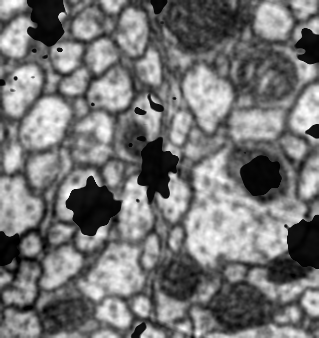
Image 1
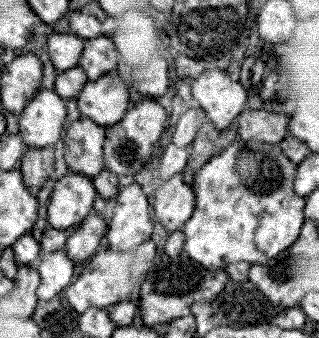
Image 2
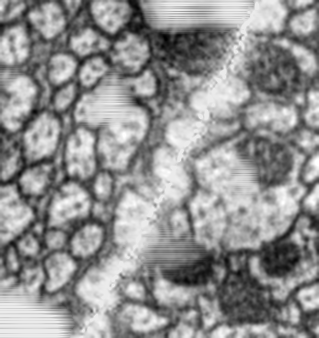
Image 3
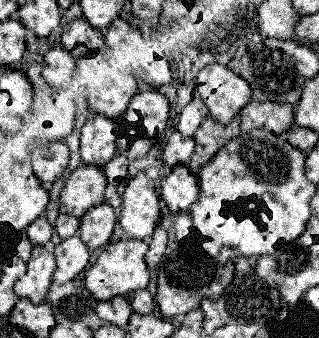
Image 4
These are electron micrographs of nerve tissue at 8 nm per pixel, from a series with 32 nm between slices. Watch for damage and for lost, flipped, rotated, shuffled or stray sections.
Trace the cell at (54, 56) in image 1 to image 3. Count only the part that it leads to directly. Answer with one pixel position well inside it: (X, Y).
(63, 67)

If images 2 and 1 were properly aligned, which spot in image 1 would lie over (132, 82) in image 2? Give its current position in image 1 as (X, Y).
(134, 72)

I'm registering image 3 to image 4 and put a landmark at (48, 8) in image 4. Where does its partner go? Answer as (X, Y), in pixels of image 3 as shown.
(55, 12)

